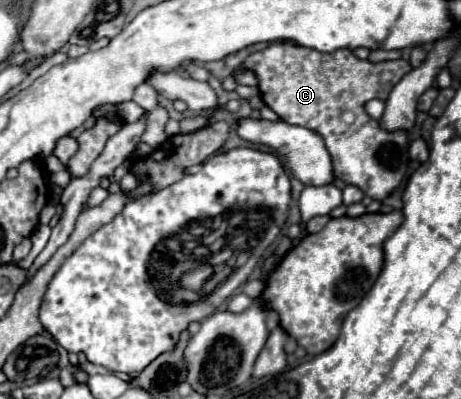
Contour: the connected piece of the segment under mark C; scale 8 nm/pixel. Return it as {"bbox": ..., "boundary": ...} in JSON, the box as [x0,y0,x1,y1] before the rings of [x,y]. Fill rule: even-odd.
{"bbox":[243,42,409,200],"boundary":[[[277,42],[267,46],[261,52],[251,54],[243,66],[251,72],[257,74],[259,80],[259,94],[263,102],[287,124],[297,124],[309,130],[315,130],[323,140],[325,146],[331,154],[333,160],[333,174],[335,178],[343,180],[345,184],[353,184],[361,188],[369,198],[373,200],[385,200],[403,180],[407,172],[407,148],[409,148],[409,138],[407,130],[395,130],[389,132],[381,128],[381,124],[373,118],[367,116],[365,112],[365,102],[373,98],[387,98],[391,88],[405,76],[403,66],[409,66],[405,60],[391,60],[391,62],[369,62],[369,60],[359,60],[351,50],[335,50],[331,54],[317,52],[311,48],[287,44],[287,42]],[[345,112],[353,114],[353,122],[347,124],[341,120]]]}

